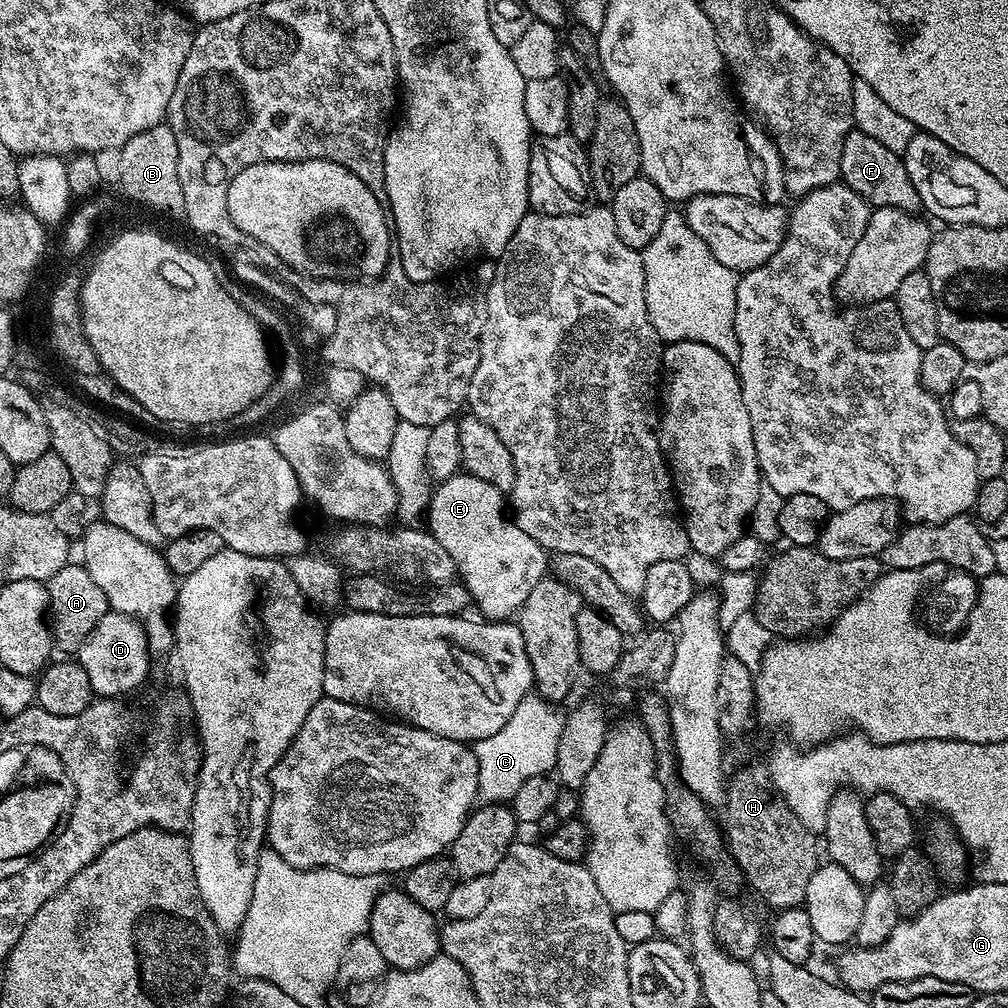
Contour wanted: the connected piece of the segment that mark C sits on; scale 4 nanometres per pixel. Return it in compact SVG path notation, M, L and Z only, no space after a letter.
M529 694L522 702L518 702L518 708L498 730L498 734L490 734L490 738L482 738L475 741L474 751L478 758L478 797L485 804L502 804L510 802L514 794L522 787L526 778L549 775L556 767L558 758L558 740L562 735L565 713L559 712L555 703L543 700L538 694Z

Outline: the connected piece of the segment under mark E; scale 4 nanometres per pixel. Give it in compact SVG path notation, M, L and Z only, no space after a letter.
M457 474L439 481L431 489L431 496L426 513L426 528L438 542L438 546L446 549L446 554L454 558L456 576L459 583L466 586L472 596L472 604L480 607L479 615L493 622L504 622L511 614L519 613L526 602L526 594L538 586L550 568L549 553L530 534L518 530L516 521L510 518L506 507L505 493L500 492L490 482L482 482L482 478L474 478L467 474Z

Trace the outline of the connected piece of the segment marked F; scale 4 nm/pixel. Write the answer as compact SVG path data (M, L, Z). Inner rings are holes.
M858 130L848 133L842 146L842 162L840 163L840 180L854 194L858 194L873 209L897 208L913 214L921 211L920 195L914 190L914 182L910 182L910 174L906 174L901 153L886 150L882 142L870 138L870 134L862 134Z

